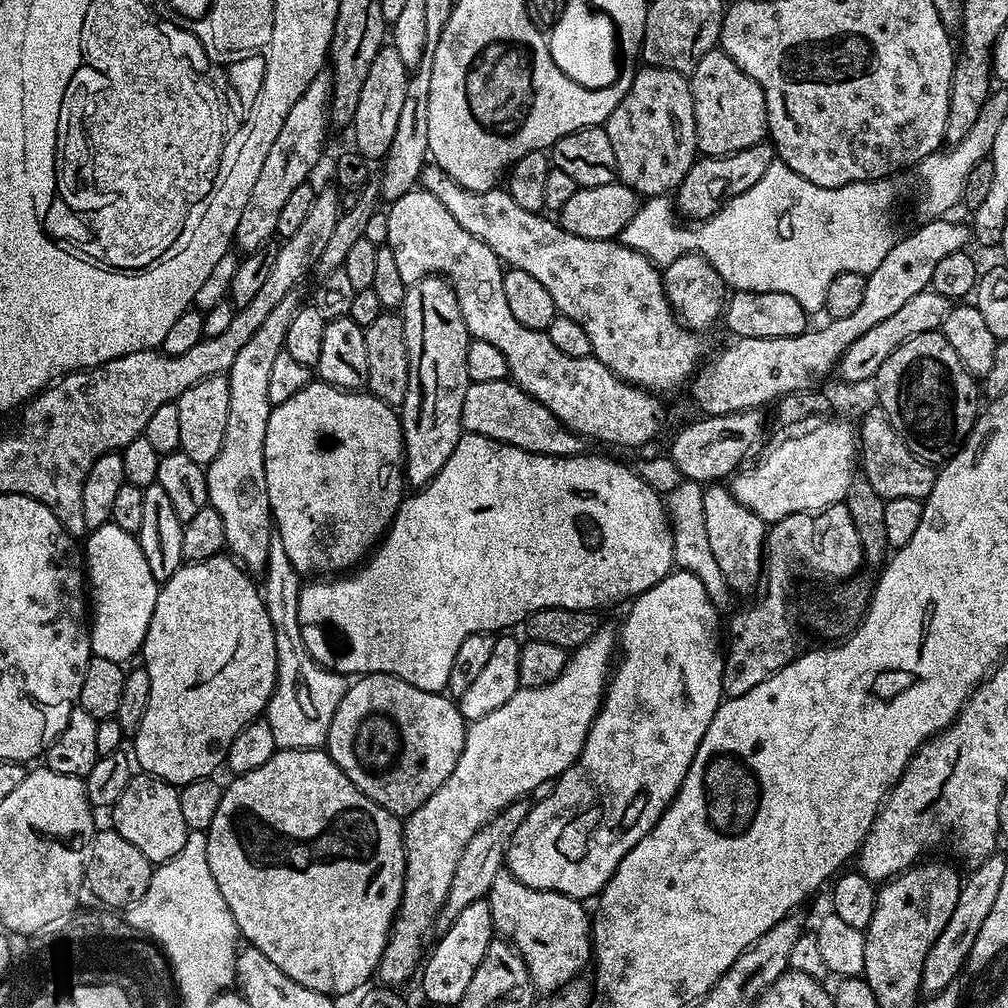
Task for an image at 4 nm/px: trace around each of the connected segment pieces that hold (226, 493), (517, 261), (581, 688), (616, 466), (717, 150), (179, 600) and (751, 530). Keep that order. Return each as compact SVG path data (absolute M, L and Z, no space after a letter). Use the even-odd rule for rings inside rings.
M297 291L286 294L273 312L262 322L257 333L246 342L238 352L231 370L226 373L230 386L230 415L226 417L226 438L222 438L222 450L218 450L218 456L206 465L208 473L208 503L218 514L222 514L222 523L226 525L226 548L229 553L249 573L263 573L266 566L266 558L270 552L270 546L274 539L274 521L272 519L272 507L266 490L266 466L264 465L264 443L266 442L266 422L270 418L273 405L269 402L267 383L270 369L278 354L283 351L287 327L294 314L300 307Z
M435 162L424 165L418 184L425 192L434 194L434 198L438 198L438 202L442 202L442 206L446 206L446 210L450 210L450 214L454 214L458 223L465 230L470 230L474 238L486 242L486 246L494 250L501 262L518 270L526 270L526 274L538 278L538 282L550 290L550 298L554 298L557 313L566 318L574 318L574 322L586 330L592 355L618 378L627 380L638 388L645 388L650 393L665 394L664 392L672 392L683 384L685 387L701 367L700 355L704 352L704 344L700 341L701 333L685 328L676 319L676 313L672 311L664 293L661 269L648 257L626 247L619 239L578 238L560 227L555 219L538 212L522 210L522 206L518 206L518 202L514 202L514 198L510 198L503 187L472 192L450 178L446 170L439 168Z
M601 626L594 638L590 638L590 642L578 646L569 655L562 674L558 674L554 682L541 688L520 687L514 698L510 698L510 702L498 706L498 710L486 714L486 718L478 718L467 725L458 766L454 766L450 778L442 782L440 789L430 794L424 805L410 813L402 824L404 893L400 899L400 909L396 912L396 921L388 935L386 950L380 959L378 980L380 976L381 985L400 986L396 984L410 979L412 971L414 976L421 967L422 957L429 943L428 935L432 932L432 923L437 923L440 910L446 902L446 894L450 894L450 882L454 882L456 863L458 858L462 858L466 842L470 842L477 830L490 823L506 806L510 806L515 800L531 797L530 794L535 788L555 781L579 758L587 740L588 728L600 712L604 701L617 652L617 633L613 630L611 632L608 626Z
M473 432L462 434L454 454L446 458L446 466L425 488L405 495L400 509L388 531L375 545L374 551L351 574L340 574L335 578L316 578L313 584L305 583L298 598L298 622L302 630L302 642L306 650L324 668L349 678L369 672L389 672L391 676L418 686L418 690L443 693L448 687L450 666L454 666L454 654L458 646L470 638L470 634L490 632L493 634L512 630L515 624L523 625L530 614L543 608L586 608L601 610L607 604L631 601L650 590L659 580L666 578L674 568L674 542L668 510L661 493L655 492L640 476L635 467L627 468L608 456L547 456L498 442L494 438L479 436Z
M717 46L709 50L690 74L696 146L704 156L730 156L761 143L768 136L768 111L762 86L750 78Z
M221 554L205 560L193 560L181 564L178 571L169 580L160 584L158 602L154 602L154 614L150 618L150 626L146 630L142 649L142 666L150 674L150 702L146 702L146 714L142 714L142 722L136 727L131 751L135 763L141 773L156 776L168 784L183 786L195 780L207 780L213 775L216 767L223 765L228 758L230 742L238 738L238 730L242 730L250 722L261 719L265 715L272 691L276 689L276 647L274 646L274 626L270 626L270 614L264 605L261 589L252 580L253 577L231 555Z
M720 482L705 487L702 510L706 510L706 534L710 538L710 551L718 561L718 567L722 569L729 589L736 593L748 592L755 584L757 587L764 571L766 521L742 506L742 502L734 498L731 487Z

